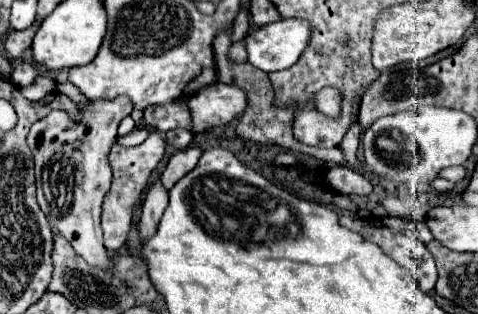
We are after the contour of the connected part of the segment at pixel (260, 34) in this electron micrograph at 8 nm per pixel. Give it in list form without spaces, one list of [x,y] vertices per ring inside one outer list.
[[[283,18],[261,26],[247,36],[249,62],[263,72],[293,66],[311,42],[311,24],[299,18]]]

